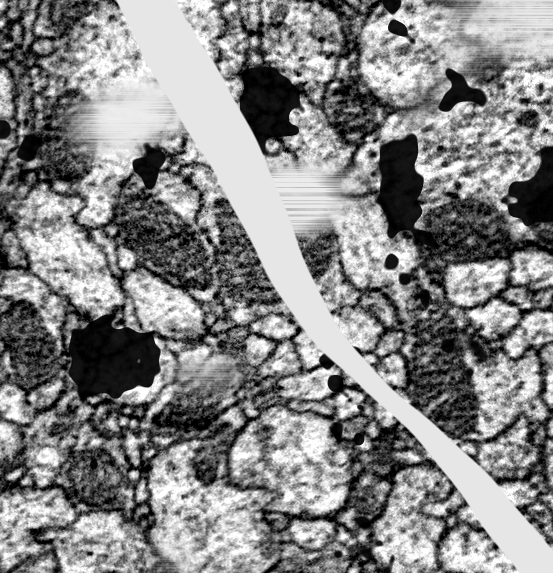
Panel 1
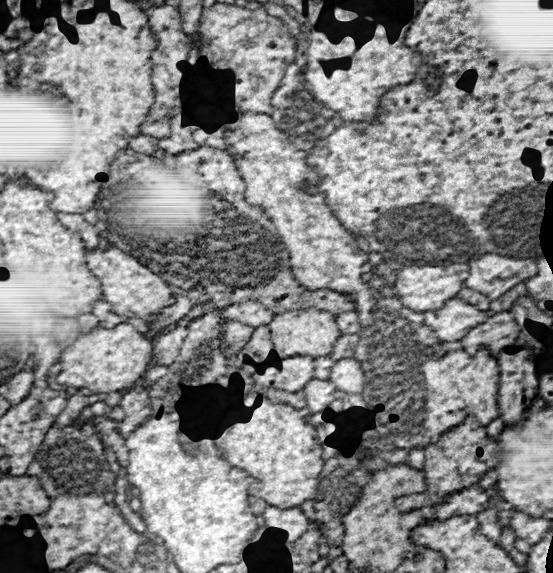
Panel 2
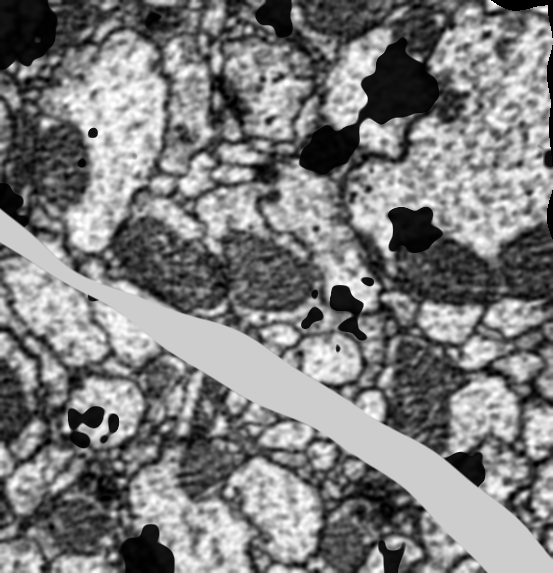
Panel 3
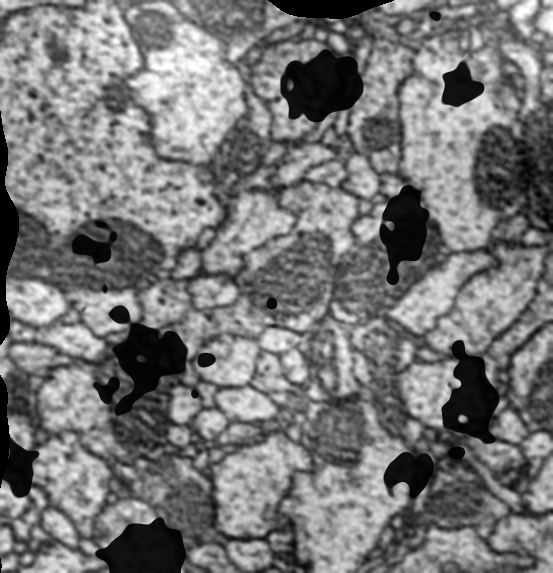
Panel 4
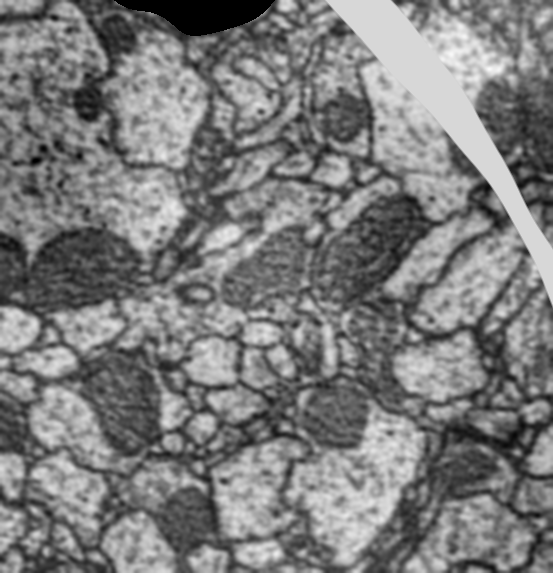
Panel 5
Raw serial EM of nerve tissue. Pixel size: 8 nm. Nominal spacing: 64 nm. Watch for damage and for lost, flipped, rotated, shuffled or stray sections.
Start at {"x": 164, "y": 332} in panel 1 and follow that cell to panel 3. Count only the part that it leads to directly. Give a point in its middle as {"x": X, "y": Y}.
{"x": 130, "y": 341}

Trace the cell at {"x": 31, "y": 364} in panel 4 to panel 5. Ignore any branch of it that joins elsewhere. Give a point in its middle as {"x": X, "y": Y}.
{"x": 24, "y": 387}

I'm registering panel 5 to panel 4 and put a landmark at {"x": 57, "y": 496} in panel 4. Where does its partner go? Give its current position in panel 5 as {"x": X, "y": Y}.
{"x": 62, "y": 513}

